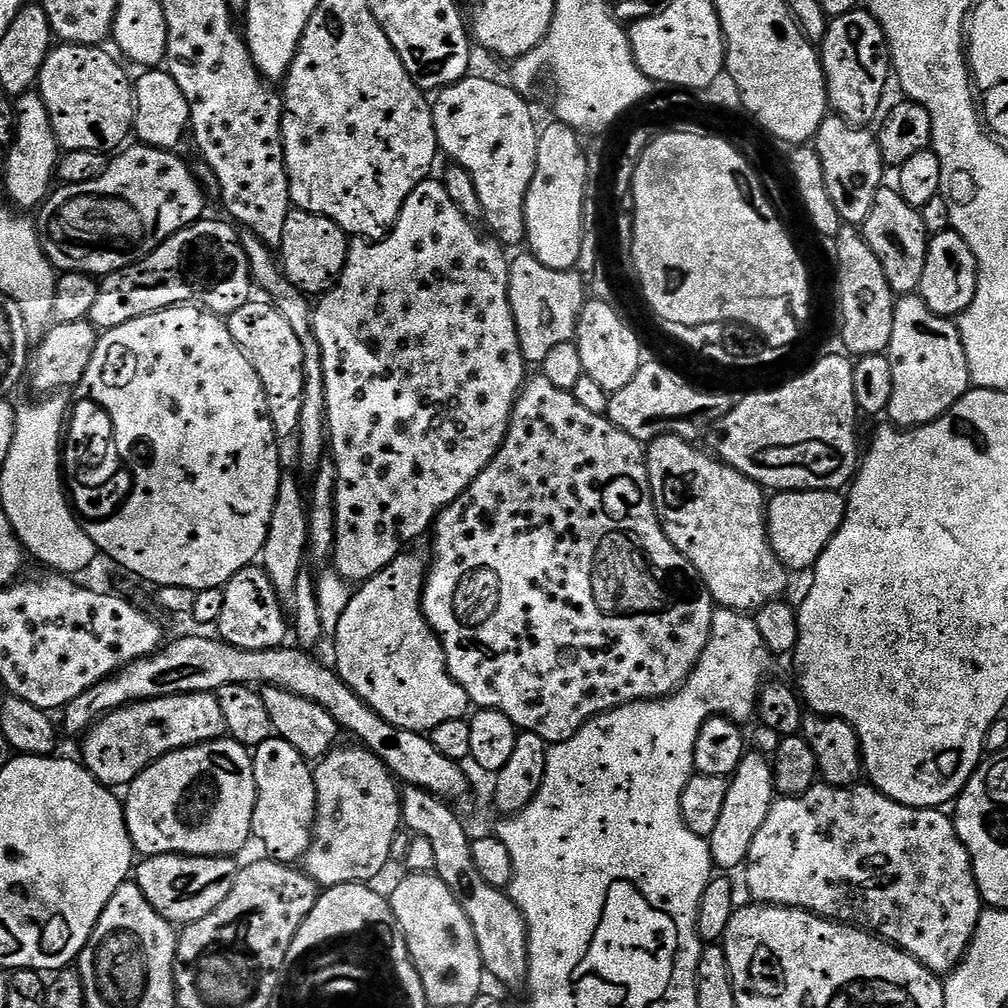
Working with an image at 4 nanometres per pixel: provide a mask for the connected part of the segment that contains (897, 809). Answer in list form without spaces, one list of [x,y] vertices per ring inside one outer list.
[[[816,782],[808,792],[800,796],[781,795],[773,800],[770,814],[766,814],[766,822],[758,829],[754,843],[750,845],[750,854],[747,858],[748,892],[755,903],[763,906],[775,904],[778,908],[801,908],[813,912],[815,916],[824,916],[827,920],[834,920],[837,924],[850,924],[854,928],[862,928],[903,948],[905,952],[915,958],[922,966],[937,974],[951,974],[972,945],[972,937],[976,935],[976,927],[980,921],[982,901],[976,875],[972,869],[972,859],[966,846],[958,838],[956,825],[951,815],[943,816],[943,811],[935,808],[911,808],[899,804],[885,796],[883,792],[876,791],[875,787],[856,786],[853,788],[835,788],[832,784]]]

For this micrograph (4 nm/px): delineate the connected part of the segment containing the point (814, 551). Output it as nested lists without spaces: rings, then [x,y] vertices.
[[[776,492],[773,497],[766,504],[768,541],[785,568],[807,573],[844,524],[845,497],[840,492]]]

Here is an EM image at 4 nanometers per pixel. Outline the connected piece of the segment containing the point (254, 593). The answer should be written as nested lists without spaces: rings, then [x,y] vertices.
[[[263,567],[244,568],[238,574],[234,574],[234,578],[230,578],[223,589],[222,618],[218,618],[218,622],[214,625],[219,639],[242,650],[270,650],[285,647],[287,640],[284,639],[287,636],[289,639],[290,636],[290,620],[289,617],[288,620],[284,617],[285,605],[274,590]]]

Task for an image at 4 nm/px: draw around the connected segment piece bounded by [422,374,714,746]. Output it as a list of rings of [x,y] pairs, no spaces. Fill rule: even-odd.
[[[536,374],[536,376],[529,375],[527,379],[525,379],[524,387],[520,389],[520,396],[516,400],[516,405],[512,411],[512,417],[508,423],[508,433],[502,442],[502,446],[498,450],[498,454],[486,466],[486,470],[482,470],[482,474],[478,474],[476,481],[473,482],[473,484],[469,486],[469,488],[462,493],[454,503],[441,510],[440,515],[436,517],[436,523],[433,524],[430,529],[430,537],[431,536],[432,556],[436,561],[434,561],[433,564],[431,561],[430,567],[427,569],[422,603],[424,606],[424,617],[428,619],[428,624],[434,629],[437,636],[444,641],[444,653],[446,654],[446,662],[448,663],[448,672],[454,677],[454,679],[456,679],[458,686],[462,686],[462,690],[466,690],[469,701],[471,701],[477,709],[483,710],[486,708],[492,708],[495,712],[506,714],[506,718],[510,718],[510,722],[514,722],[520,732],[533,732],[534,734],[538,734],[538,738],[542,738],[550,746],[553,744],[561,744],[570,738],[574,738],[574,734],[578,734],[578,730],[588,720],[591,720],[593,716],[600,716],[603,712],[609,712],[615,708],[621,708],[623,704],[633,704],[636,700],[659,700],[662,696],[672,695],[673,692],[684,687],[685,682],[688,681],[688,675],[692,673],[694,666],[699,662],[702,658],[702,654],[706,650],[708,639],[710,638],[710,630],[712,629],[712,614],[714,611],[712,592],[704,584],[704,580],[701,579],[695,566],[690,563],[674,545],[672,545],[670,538],[664,533],[664,526],[660,516],[656,513],[656,503],[652,497],[652,487],[648,481],[648,461],[646,459],[645,445],[639,440],[630,438],[630,434],[618,430],[618,426],[614,426],[608,420],[607,416],[599,416],[598,414],[591,412],[591,410],[584,409],[584,407],[578,402],[578,398],[574,398],[572,392],[558,390],[558,386],[554,386],[554,382],[550,382],[550,378],[546,378],[543,374]],[[608,536],[612,538],[612,540],[608,542],[608,546],[612,546],[612,550],[618,554],[618,560],[620,560],[622,568],[628,566],[628,564],[626,564],[626,562],[628,562],[628,558],[626,558],[626,556],[628,556],[628,544],[640,544],[640,542],[642,542],[642,544],[648,546],[648,550],[652,550],[654,546],[666,546],[666,548],[662,548],[664,554],[662,554],[662,552],[656,554],[656,556],[664,556],[662,562],[656,560],[656,566],[660,566],[662,572],[664,572],[664,576],[668,576],[668,578],[672,578],[672,576],[674,576],[674,578],[676,578],[676,576],[682,576],[682,578],[684,578],[684,576],[686,576],[684,580],[680,580],[680,578],[674,580],[676,584],[680,584],[680,592],[678,592],[680,598],[678,598],[676,602],[672,602],[672,604],[674,604],[674,610],[668,610],[668,612],[662,614],[662,616],[646,616],[646,618],[642,616],[640,620],[638,620],[638,618],[636,618],[636,620],[622,620],[622,622],[612,622],[612,620],[610,620],[610,618],[614,618],[614,612],[612,612],[612,610],[604,610],[604,606],[598,602],[598,598],[596,598],[596,590],[594,590],[594,586],[596,586],[596,570],[598,570],[600,550],[602,550],[602,544],[606,542]]]

